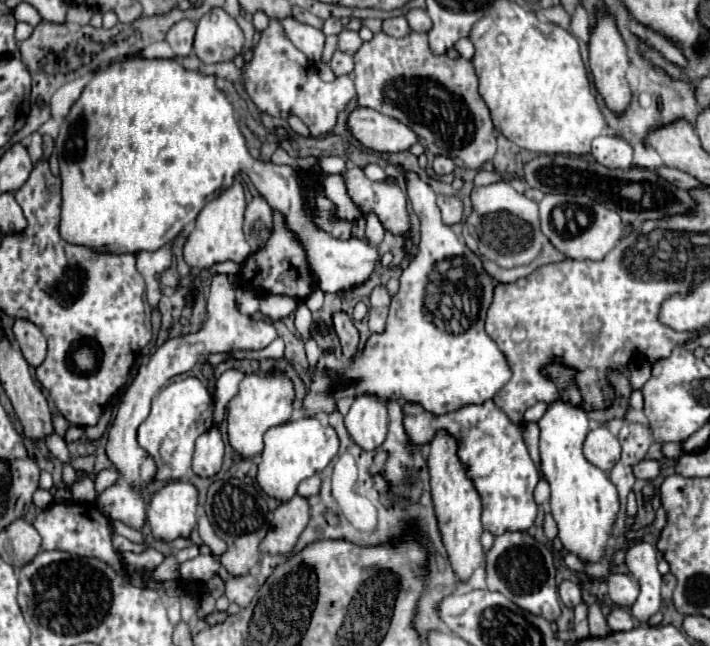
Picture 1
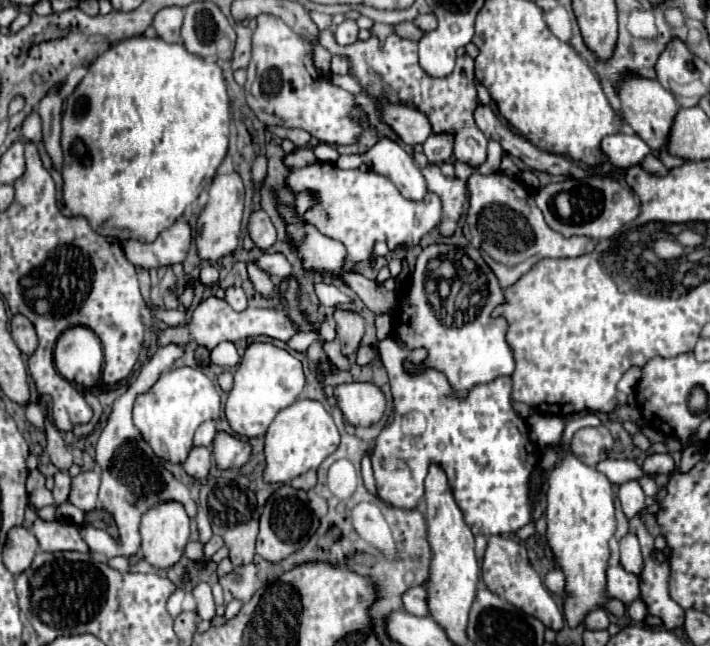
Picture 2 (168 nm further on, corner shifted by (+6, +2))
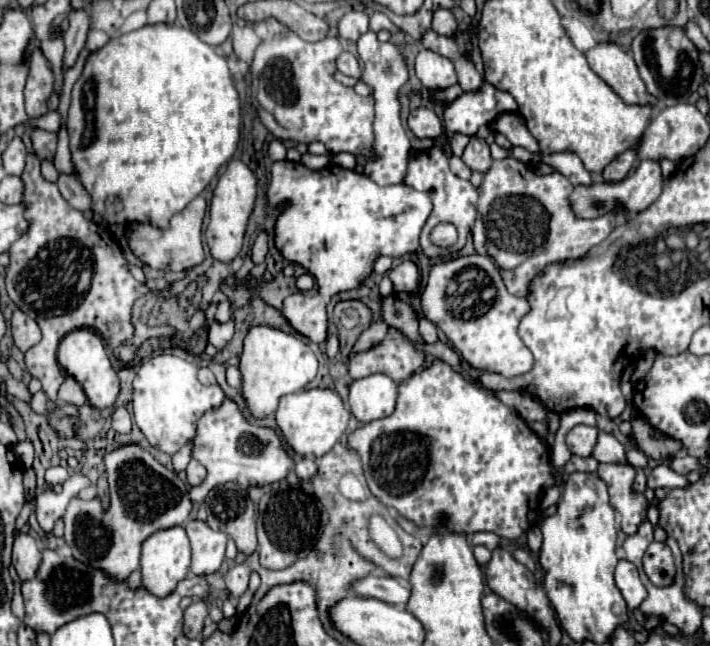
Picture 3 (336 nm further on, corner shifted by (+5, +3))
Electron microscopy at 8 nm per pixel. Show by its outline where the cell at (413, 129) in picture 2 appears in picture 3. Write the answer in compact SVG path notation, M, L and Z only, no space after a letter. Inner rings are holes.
M421 106L421 108L411 110L407 124L417 138L437 138L439 134L443 134L441 118L435 114L433 108Z

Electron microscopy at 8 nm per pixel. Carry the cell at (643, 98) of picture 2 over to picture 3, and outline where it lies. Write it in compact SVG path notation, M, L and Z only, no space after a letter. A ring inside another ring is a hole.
M597 42L585 52L591 70L601 76L627 104L655 104L633 64L633 58L615 42Z

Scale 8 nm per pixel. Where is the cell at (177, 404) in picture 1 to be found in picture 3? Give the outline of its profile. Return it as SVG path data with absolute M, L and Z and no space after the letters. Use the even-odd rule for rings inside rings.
M153 356L141 364L133 380L133 420L151 446L175 454L195 434L197 418L223 402L221 386L203 386L197 378L197 366L177 356Z

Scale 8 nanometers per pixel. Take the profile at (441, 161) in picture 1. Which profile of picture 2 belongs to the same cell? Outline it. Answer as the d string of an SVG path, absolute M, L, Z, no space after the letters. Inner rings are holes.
M430 135L424 143L424 155L428 161L442 163L452 157L452 137L450 135Z

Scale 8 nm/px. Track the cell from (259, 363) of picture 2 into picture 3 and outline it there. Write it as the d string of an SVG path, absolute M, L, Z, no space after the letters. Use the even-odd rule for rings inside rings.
M253 326L245 336L241 354L243 398L255 418L265 418L277 410L279 398L303 390L317 374L317 358L311 348L297 336L269 326Z

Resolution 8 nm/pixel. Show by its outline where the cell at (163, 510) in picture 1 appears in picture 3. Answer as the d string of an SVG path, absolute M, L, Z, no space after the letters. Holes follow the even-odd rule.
M175 526L169 530L155 532L143 542L143 554L141 554L143 588L147 592L153 592L153 596L169 596L169 592L173 592L173 588L183 578L187 578L189 564L191 564L191 548L189 548L189 538L185 534L185 528Z

